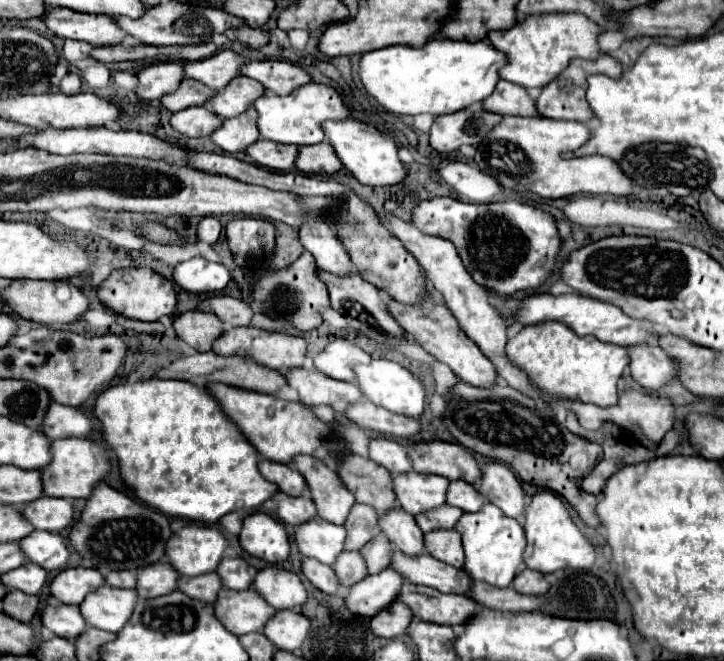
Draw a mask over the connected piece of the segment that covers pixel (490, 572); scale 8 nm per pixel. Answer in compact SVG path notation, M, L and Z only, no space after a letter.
M486 504L482 512L474 512L474 514L466 512L462 520L458 520L456 530L460 532L462 544L464 544L464 554L466 554L464 570L470 572L474 580L482 580L498 588L510 586L518 568L524 562L526 536L524 536L522 524L514 518L508 518L498 506Z

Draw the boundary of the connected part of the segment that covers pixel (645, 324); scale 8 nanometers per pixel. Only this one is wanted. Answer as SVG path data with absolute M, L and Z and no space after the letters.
M534 294L522 300L524 308L518 312L518 320L522 326L530 326L536 322L544 320L560 320L568 328L572 328L578 336L592 334L602 342L608 344L618 344L618 346L636 346L636 344L648 344L648 342L658 342L660 332L656 326L646 320L646 318L634 318L622 312L622 308L602 302L596 298L588 298L582 294L562 294L562 296L552 296L552 294Z

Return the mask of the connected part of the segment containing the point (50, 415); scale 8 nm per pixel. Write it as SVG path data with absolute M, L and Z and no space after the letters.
M52 404L50 412L46 412L46 424L42 432L50 436L50 440L62 436L90 436L94 430L94 422L86 418L78 408L70 408L64 404Z

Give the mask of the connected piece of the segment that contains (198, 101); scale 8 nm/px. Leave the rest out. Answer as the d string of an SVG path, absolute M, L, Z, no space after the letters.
M182 80L178 90L162 96L160 102L166 110L176 112L186 106L202 106L212 94L214 94L214 90L206 88L204 84L198 84L196 80Z

